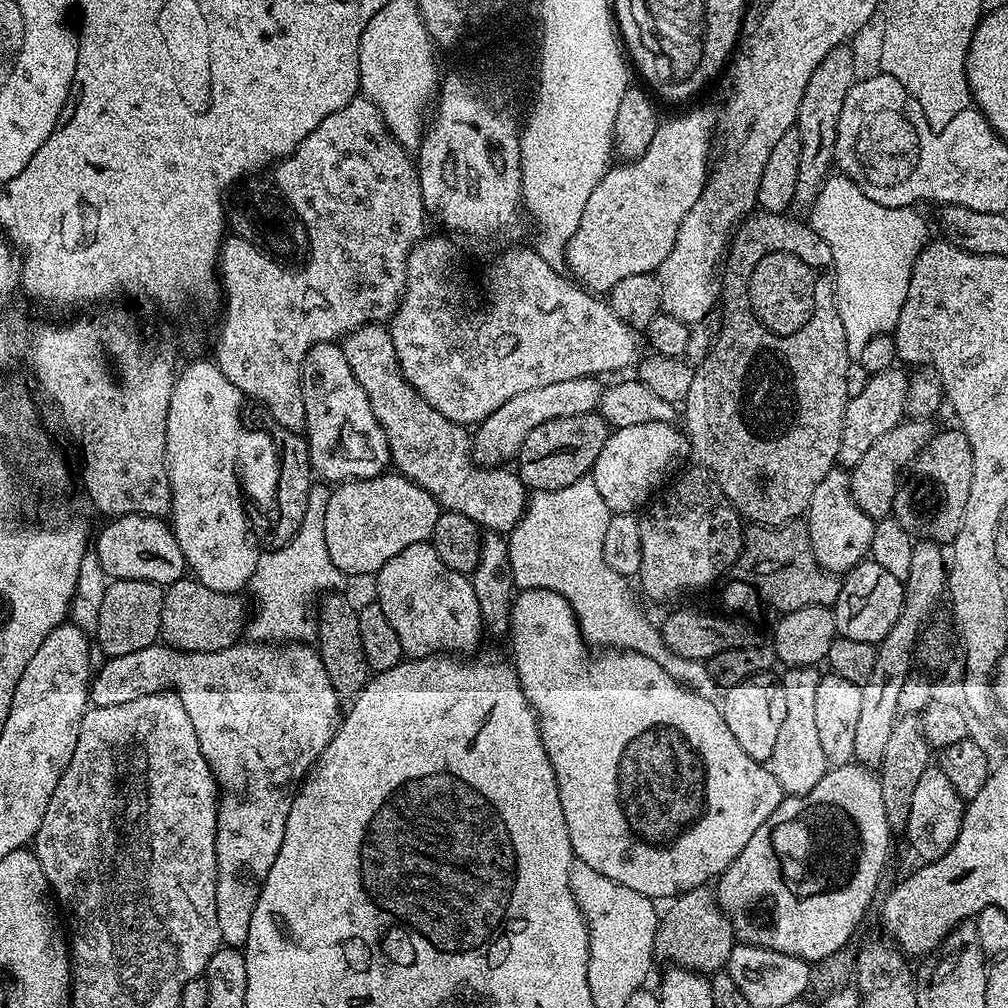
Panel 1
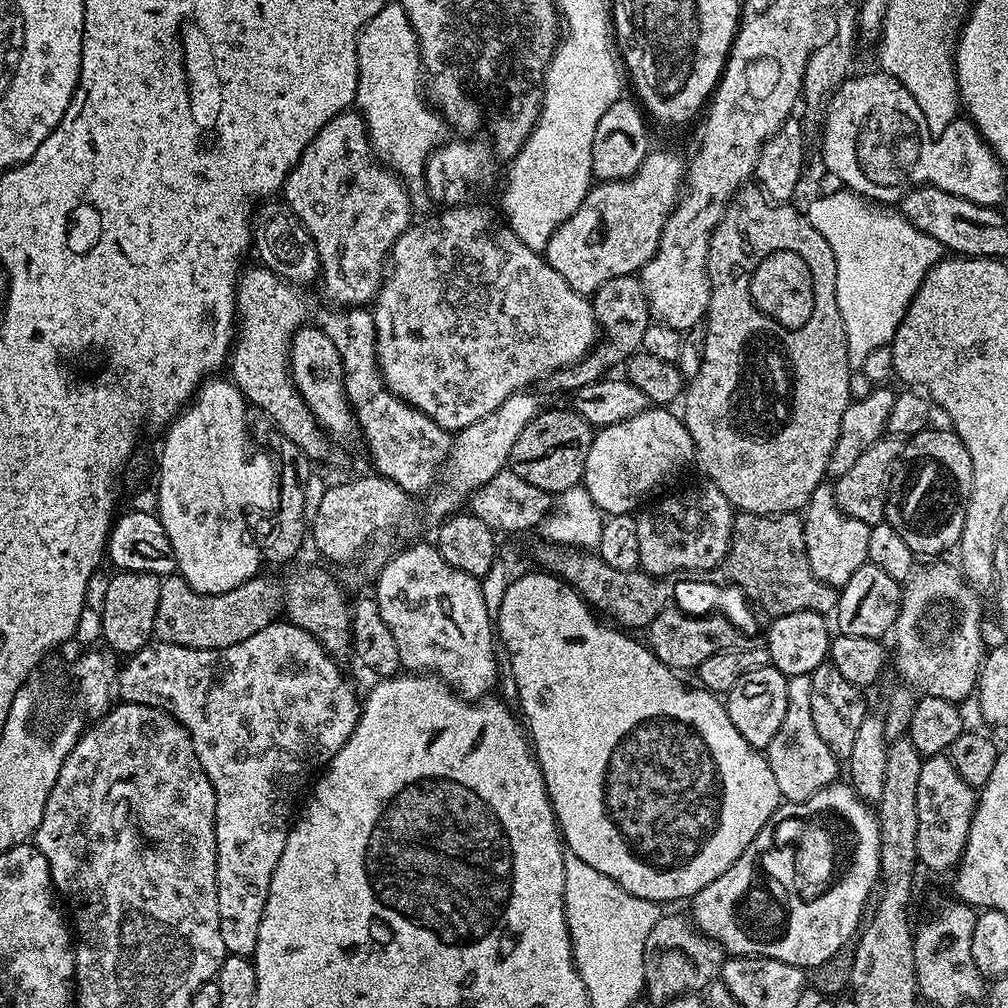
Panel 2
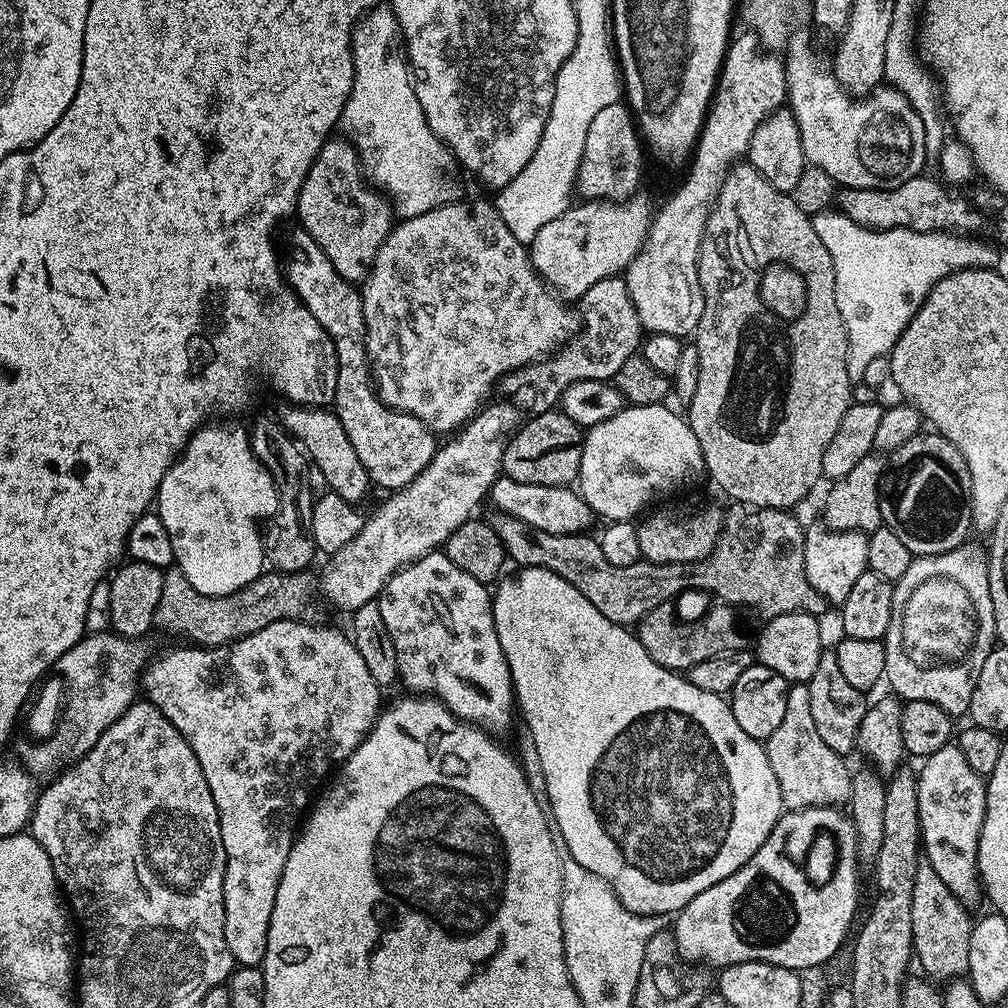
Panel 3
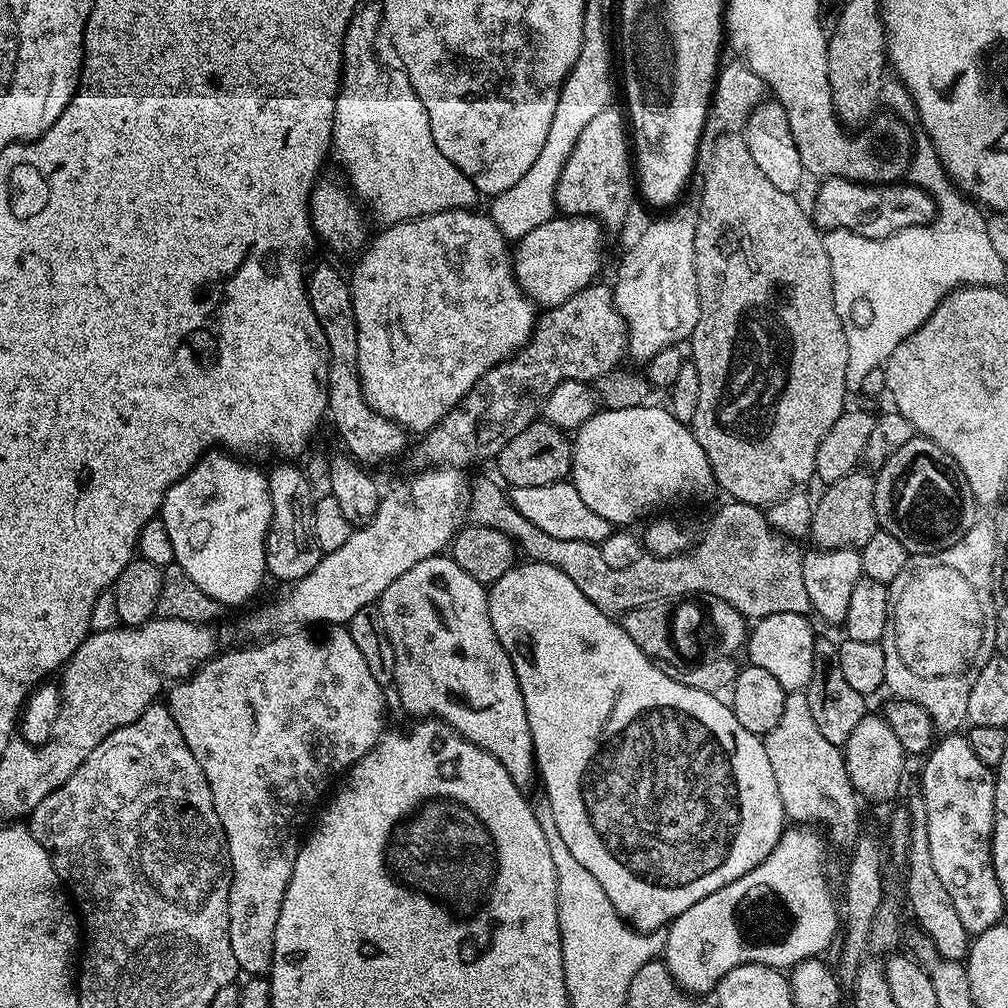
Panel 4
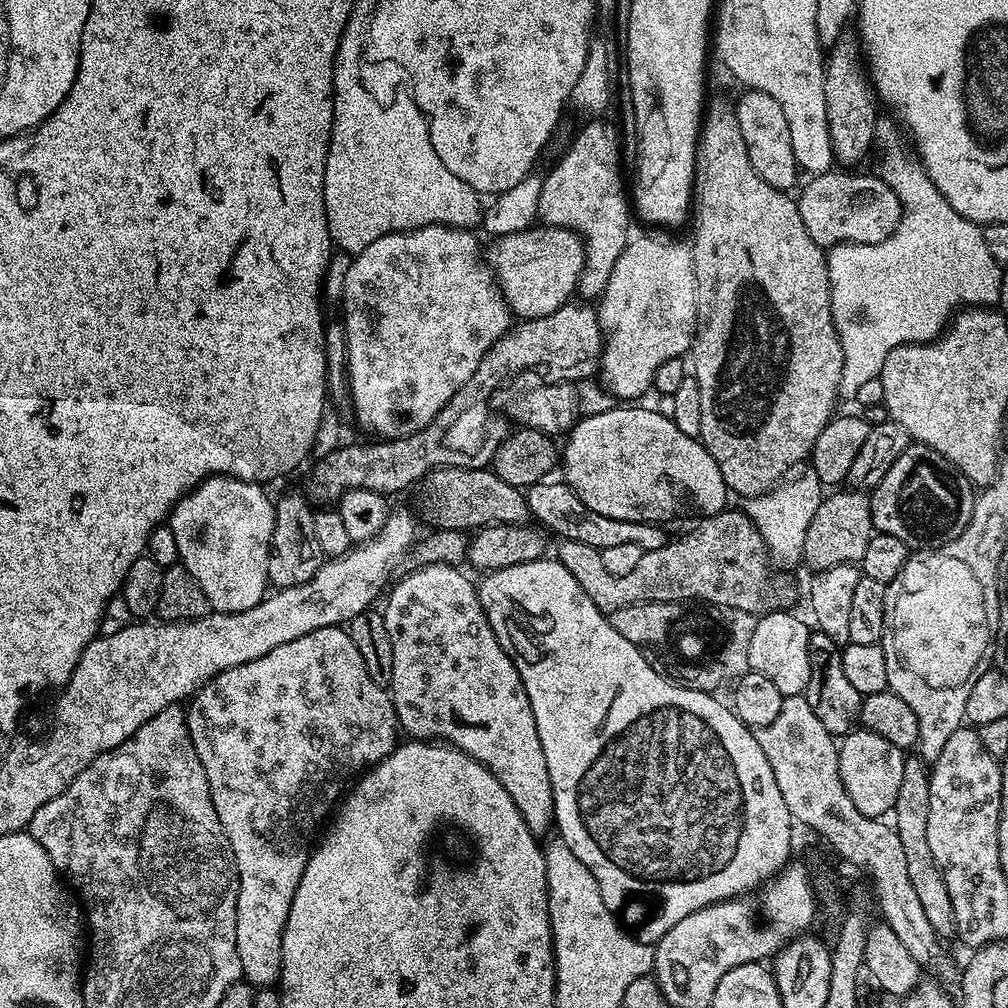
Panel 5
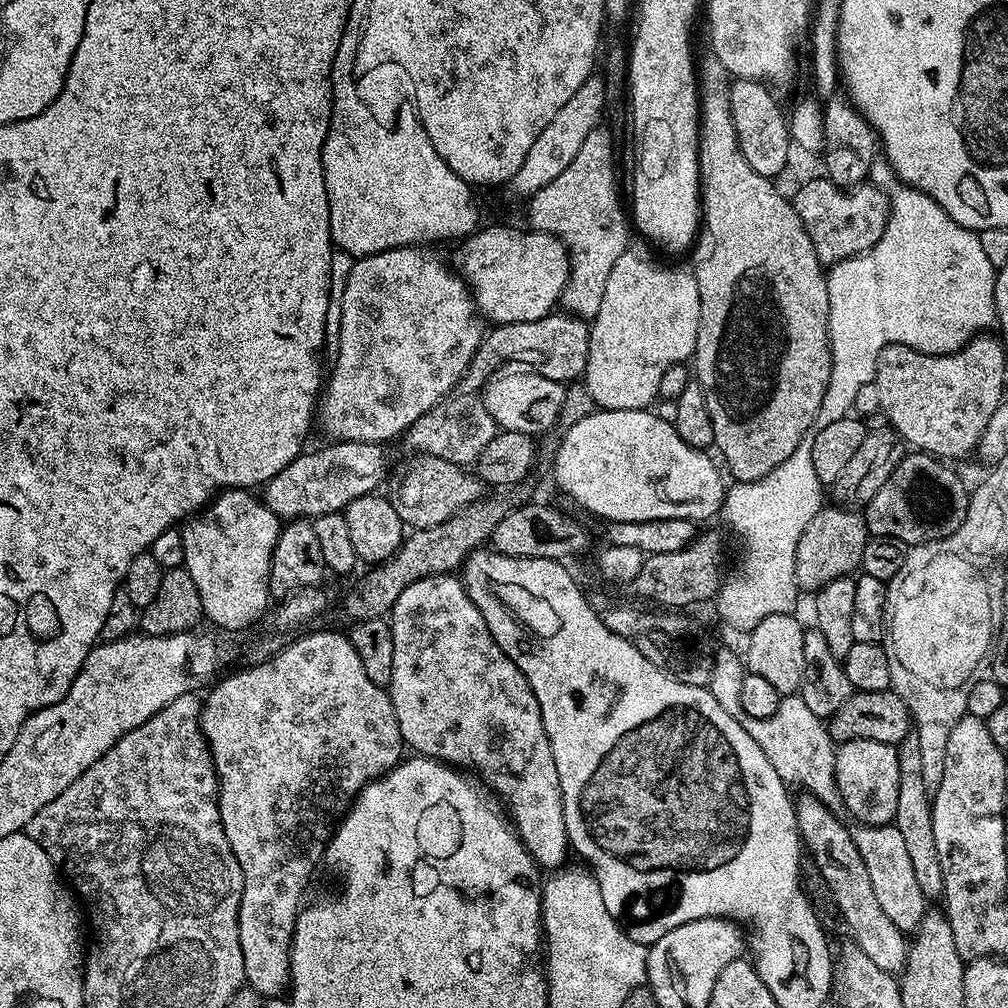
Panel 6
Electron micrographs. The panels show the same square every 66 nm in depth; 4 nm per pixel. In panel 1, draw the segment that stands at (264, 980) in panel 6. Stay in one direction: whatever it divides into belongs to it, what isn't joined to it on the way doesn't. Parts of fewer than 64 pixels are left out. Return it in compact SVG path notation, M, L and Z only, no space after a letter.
M157 642L146 646L146 650L134 650L134 654L122 654L121 656L107 657L103 662L104 665L100 669L95 669L94 675L90 680L90 687L88 690L89 701L95 707L101 708L102 706L122 706L122 702L134 702L134 698L142 698L143 696L149 696L155 692L163 692L165 690L171 690L175 692L178 698L182 698L182 706L186 706L186 714L190 714L190 722L194 722L194 734L198 734L198 746L202 750L202 754L206 758L206 762L210 766L212 776L215 778L219 791L223 793L219 797L218 807L216 810L216 909L218 910L218 930L220 931L221 941L229 948L243 949L246 938L250 934L250 920L254 918L254 906L258 906L258 894L262 890L262 886L266 882L266 874L270 874L270 866L274 866L274 858L278 858L278 850L282 846L282 834L286 834L286 818L290 814L290 806L294 802L296 797L296 790L300 787L303 779L307 776L308 772L312 769L316 759L322 754L322 750L326 750L326 746L330 746L330 740L334 738L334 734L340 729L340 721L342 719L342 697L334 690L332 685L332 674L326 665L324 665L324 658L320 655L319 651L315 647L309 646L304 642L237 642L231 644L228 648L223 648L217 652L180 652L176 648L169 648L167 644L163 642Z

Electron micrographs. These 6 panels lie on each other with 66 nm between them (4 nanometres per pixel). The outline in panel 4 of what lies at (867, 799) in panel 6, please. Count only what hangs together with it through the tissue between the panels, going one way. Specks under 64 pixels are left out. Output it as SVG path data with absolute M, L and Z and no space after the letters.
M865 714L862 722L854 726L850 738L842 746L844 765L850 774L850 782L854 786L857 797L868 800L892 800L900 783L904 780L904 760L906 754L902 750L902 742L890 730L890 722L886 722L883 715Z

